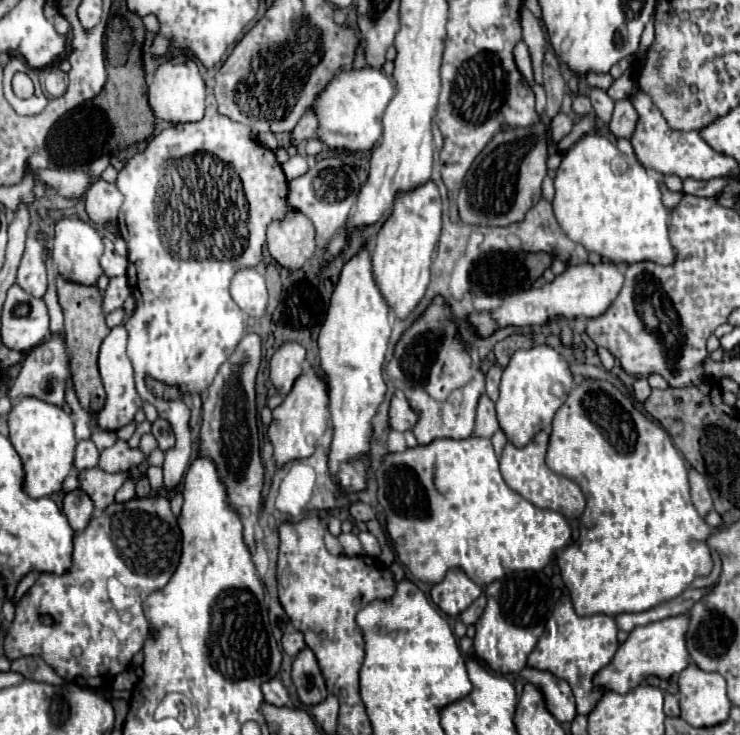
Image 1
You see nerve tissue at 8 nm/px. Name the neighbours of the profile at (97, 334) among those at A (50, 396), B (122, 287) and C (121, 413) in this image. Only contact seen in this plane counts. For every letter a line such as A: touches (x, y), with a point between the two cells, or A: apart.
A: touches (69, 358)
B: touches (101, 305)
C: touches (99, 374)

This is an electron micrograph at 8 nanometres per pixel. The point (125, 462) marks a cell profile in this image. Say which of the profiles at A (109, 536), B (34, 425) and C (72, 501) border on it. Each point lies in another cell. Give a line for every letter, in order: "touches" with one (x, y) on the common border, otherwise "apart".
A: apart
B: apart
C: apart

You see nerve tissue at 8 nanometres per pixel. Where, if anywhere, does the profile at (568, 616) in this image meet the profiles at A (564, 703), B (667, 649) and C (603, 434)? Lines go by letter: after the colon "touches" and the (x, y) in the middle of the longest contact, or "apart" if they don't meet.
A: touches (561, 679)
B: touches (601, 669)
C: touches (587, 614)

